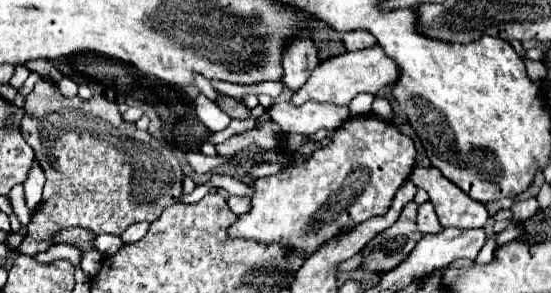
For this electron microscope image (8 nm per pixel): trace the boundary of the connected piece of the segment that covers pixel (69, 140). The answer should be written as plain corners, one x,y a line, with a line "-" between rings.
31,72
20,93
26,97
34,87
34,91
24,99
24,117
22,117
22,137
34,149
44,173
44,197
46,207
42,211
34,211
28,235
20,245
24,255
36,255
54,245
54,233
64,227
88,227
96,235
112,233
122,235
124,229
138,221
154,221
162,215
162,211
182,197
182,169
178,157
164,143
156,141
150,133
138,131
134,123
126,123
120,117
116,102
108,100
104,95
94,95
90,99
64,97
58,87
50,81
38,81
41,77

